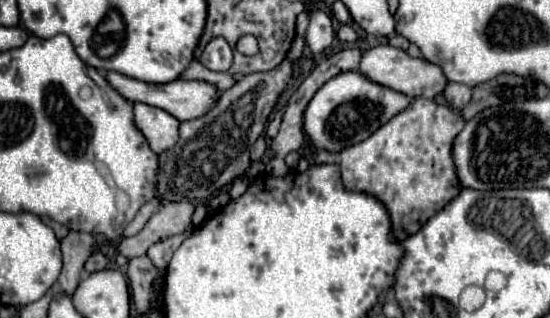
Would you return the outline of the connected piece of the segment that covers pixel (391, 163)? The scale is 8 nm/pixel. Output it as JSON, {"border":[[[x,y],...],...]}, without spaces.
{"border":[[[418,97],[408,109],[398,113],[360,145],[346,147],[338,153],[322,149],[316,163],[338,163],[342,167],[344,187],[378,197],[390,211],[394,237],[406,239],[460,193],[462,187],[452,161],[452,143],[464,125],[466,119],[450,105]]]}

